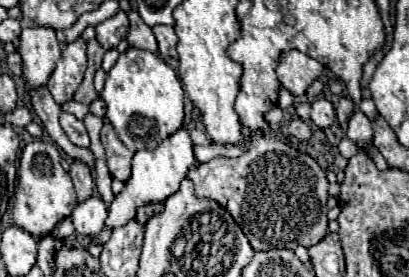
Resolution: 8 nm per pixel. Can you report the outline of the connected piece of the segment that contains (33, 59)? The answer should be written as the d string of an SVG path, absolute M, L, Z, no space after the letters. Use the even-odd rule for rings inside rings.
M23 28L19 54L23 58L23 78L25 86L37 88L47 84L55 62L61 56L59 40L53 28Z

